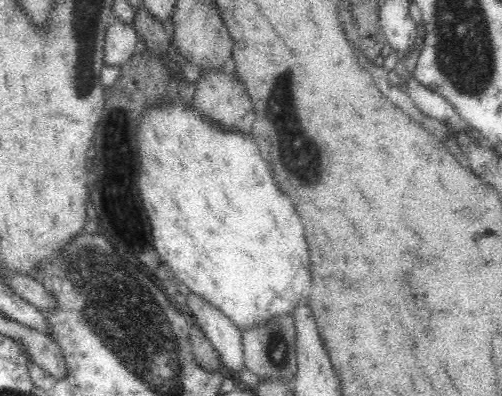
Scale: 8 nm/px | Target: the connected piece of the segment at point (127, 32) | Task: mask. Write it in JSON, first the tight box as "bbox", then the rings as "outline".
{"bbox":[105,18,139,66],"outline":[[[112,18],[105,34],[105,66],[118,66],[129,60],[139,41],[136,29],[132,24]]]}

